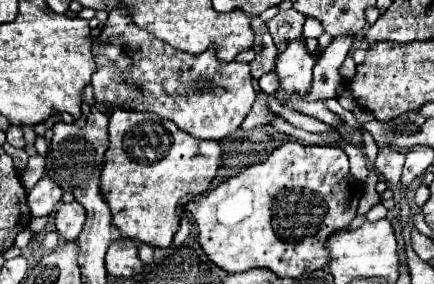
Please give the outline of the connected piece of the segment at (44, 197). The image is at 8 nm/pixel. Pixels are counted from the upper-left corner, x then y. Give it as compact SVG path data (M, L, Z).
M45 175L27 193L27 203L29 203L29 209L31 209L31 217L51 215L55 205L61 201L61 195L63 195L63 189L49 175Z

